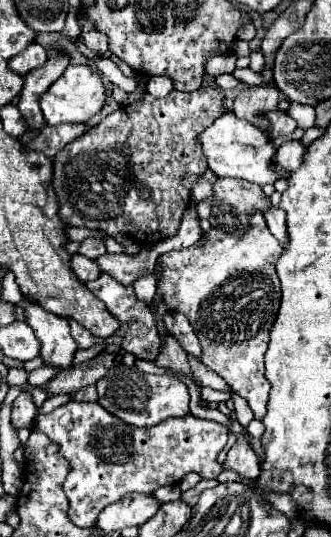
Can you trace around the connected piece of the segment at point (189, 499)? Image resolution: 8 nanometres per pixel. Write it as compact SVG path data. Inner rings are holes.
M200 481L196 487L192 487L190 491L186 491L186 493L182 493L182 501L186 501L190 507L192 505L196 505L196 501L198 501L198 497L200 497L200 493L204 491L204 489L208 489L208 487L216 487L218 485L218 481Z

